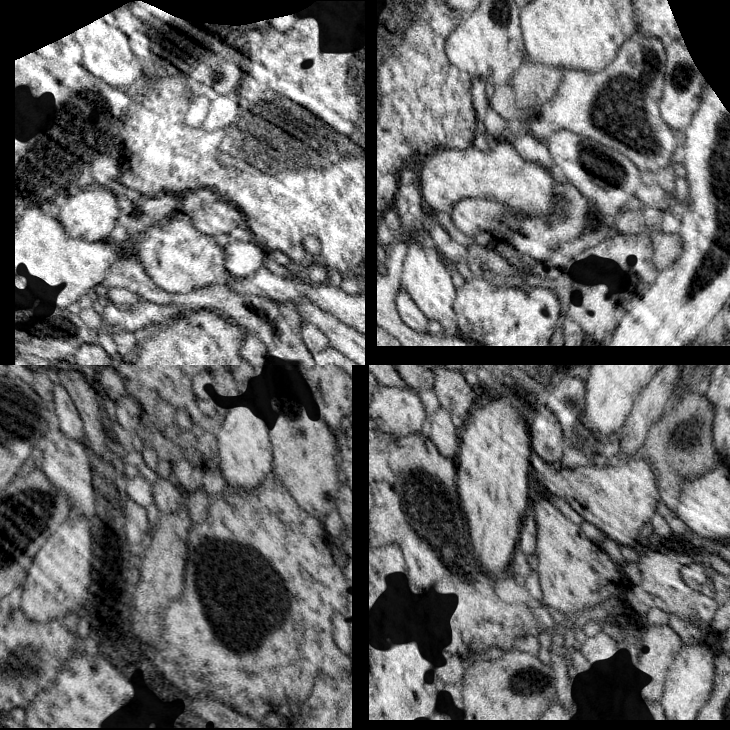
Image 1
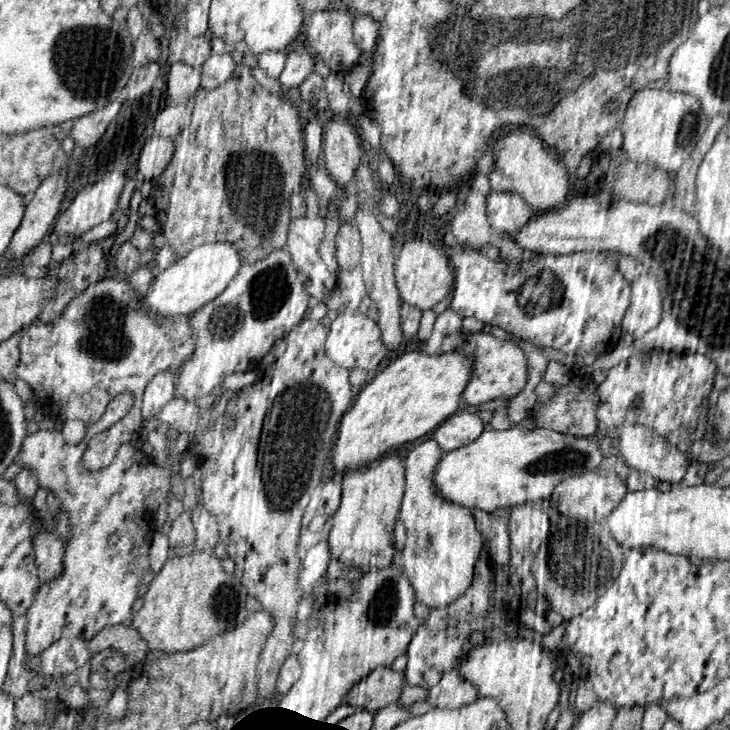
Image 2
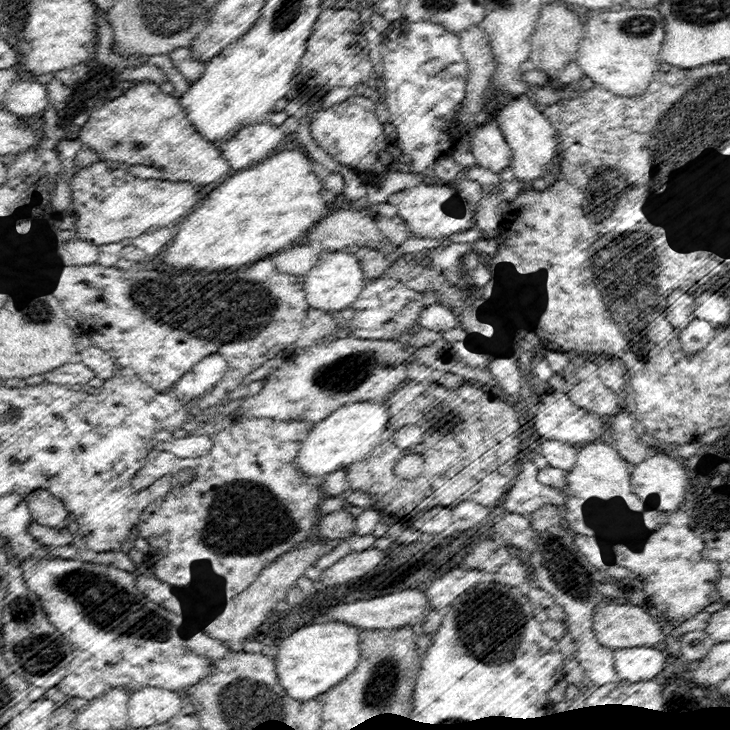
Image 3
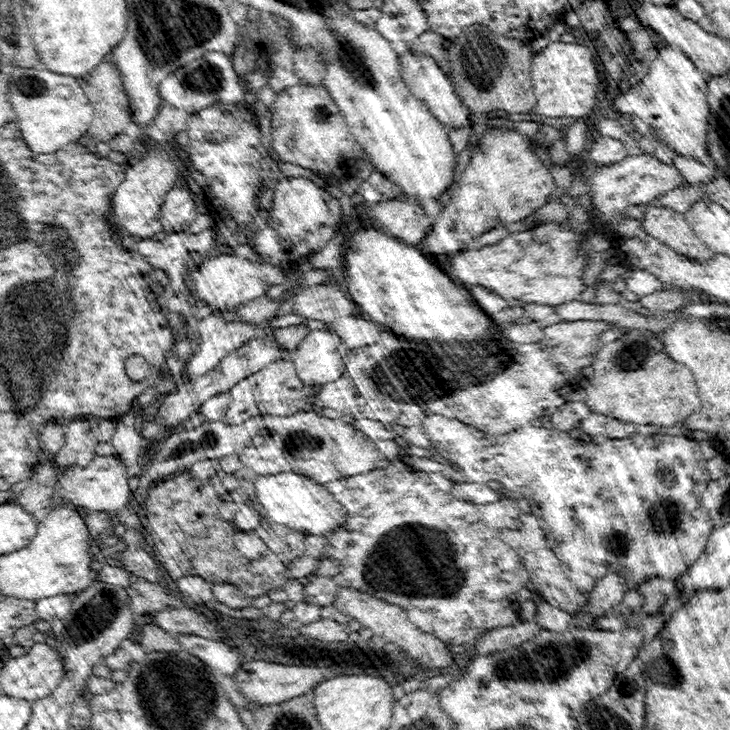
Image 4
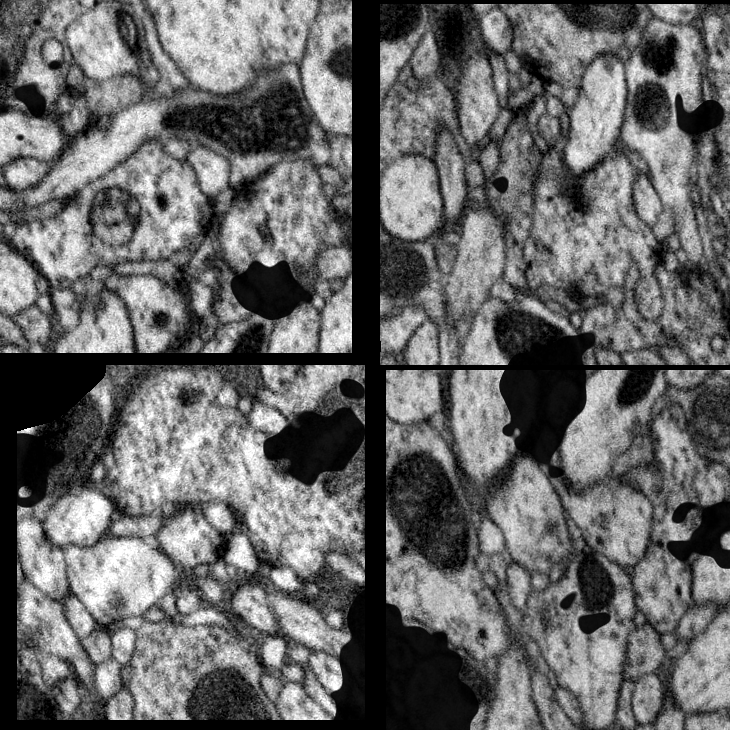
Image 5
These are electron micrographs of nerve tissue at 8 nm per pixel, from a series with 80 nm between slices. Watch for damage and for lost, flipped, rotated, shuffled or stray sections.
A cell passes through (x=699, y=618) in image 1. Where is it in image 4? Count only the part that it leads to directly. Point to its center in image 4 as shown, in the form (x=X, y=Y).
(x=639, y=180)

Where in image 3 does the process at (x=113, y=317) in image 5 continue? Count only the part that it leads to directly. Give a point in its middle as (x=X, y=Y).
(x=266, y=207)

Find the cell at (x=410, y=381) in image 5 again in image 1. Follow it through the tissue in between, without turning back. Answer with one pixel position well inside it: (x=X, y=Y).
(x=399, y=413)

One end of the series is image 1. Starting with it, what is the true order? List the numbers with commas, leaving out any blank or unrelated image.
1, 4, 3, 2, 5

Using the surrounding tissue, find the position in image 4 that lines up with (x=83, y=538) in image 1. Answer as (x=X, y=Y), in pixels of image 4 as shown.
(x=333, y=682)

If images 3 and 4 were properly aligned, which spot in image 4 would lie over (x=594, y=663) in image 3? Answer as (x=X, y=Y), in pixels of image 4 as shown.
(x=52, y=716)

